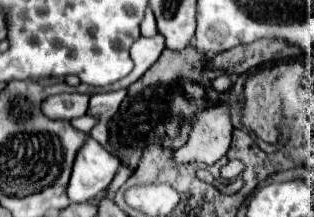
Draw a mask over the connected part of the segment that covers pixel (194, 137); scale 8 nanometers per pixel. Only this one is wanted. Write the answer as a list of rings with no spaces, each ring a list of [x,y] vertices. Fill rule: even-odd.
[[[216,104],[204,110],[190,132],[184,148],[178,148],[172,158],[176,164],[204,162],[214,164],[226,156],[232,138],[232,122],[226,104]]]

